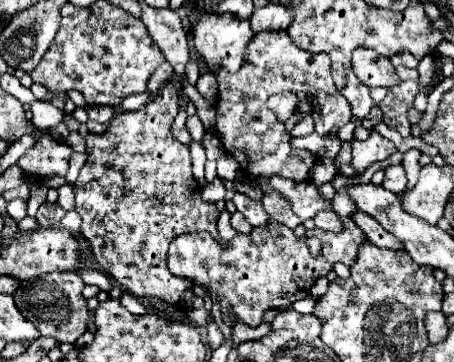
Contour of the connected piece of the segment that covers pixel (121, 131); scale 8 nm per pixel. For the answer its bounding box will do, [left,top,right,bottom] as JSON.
[74,81,228,304]

